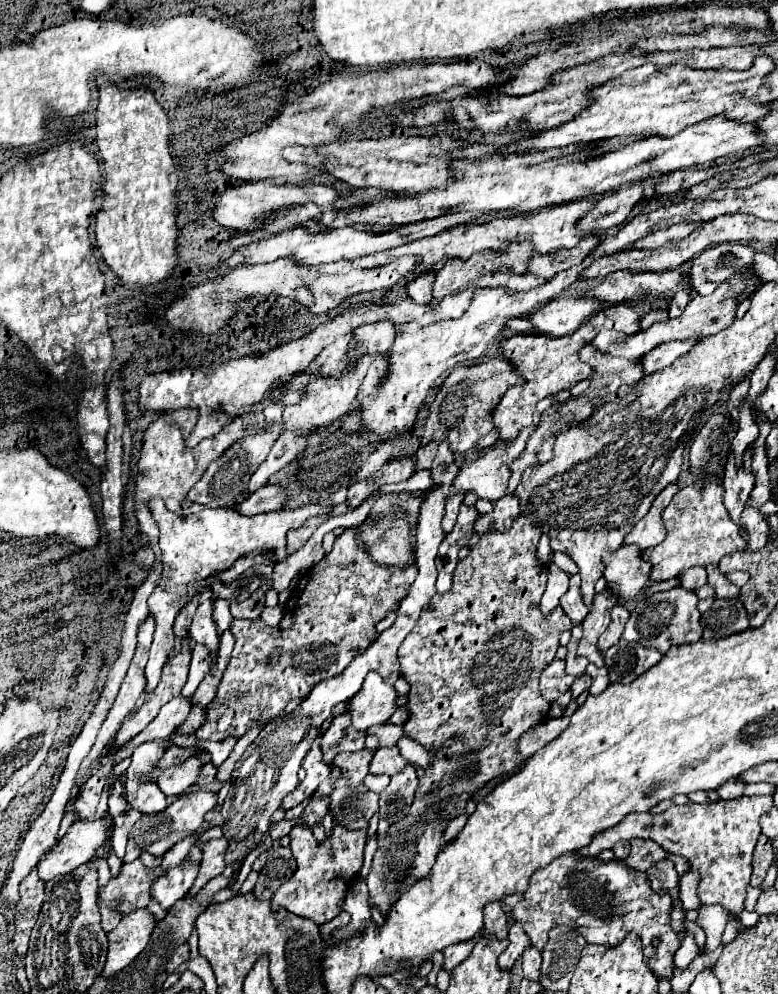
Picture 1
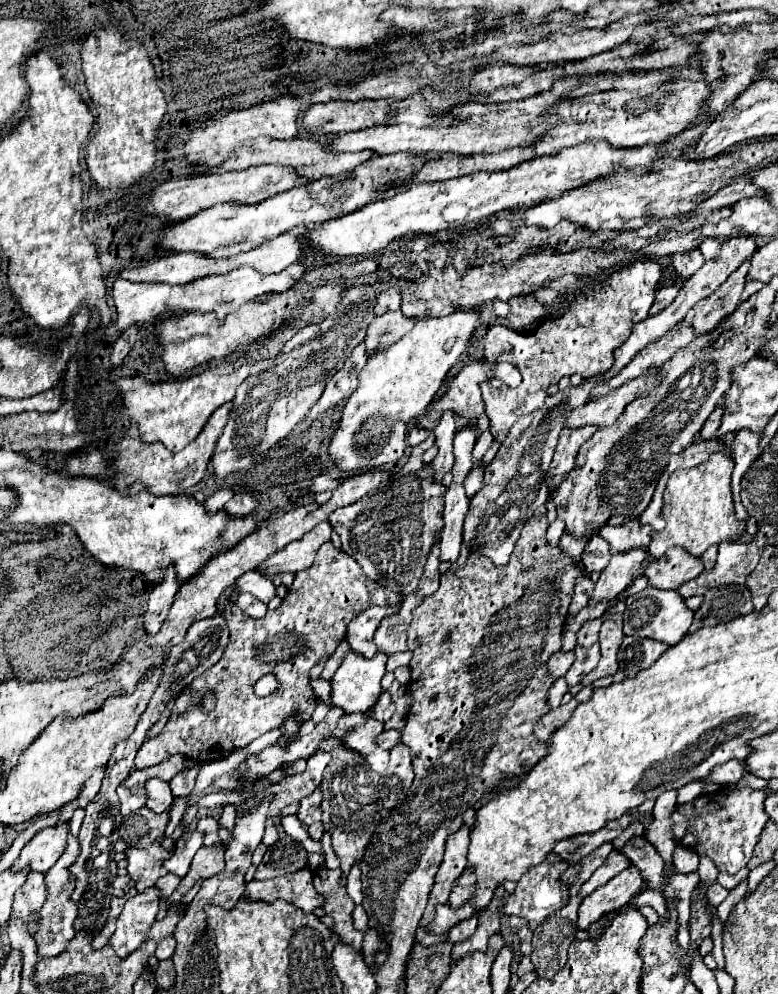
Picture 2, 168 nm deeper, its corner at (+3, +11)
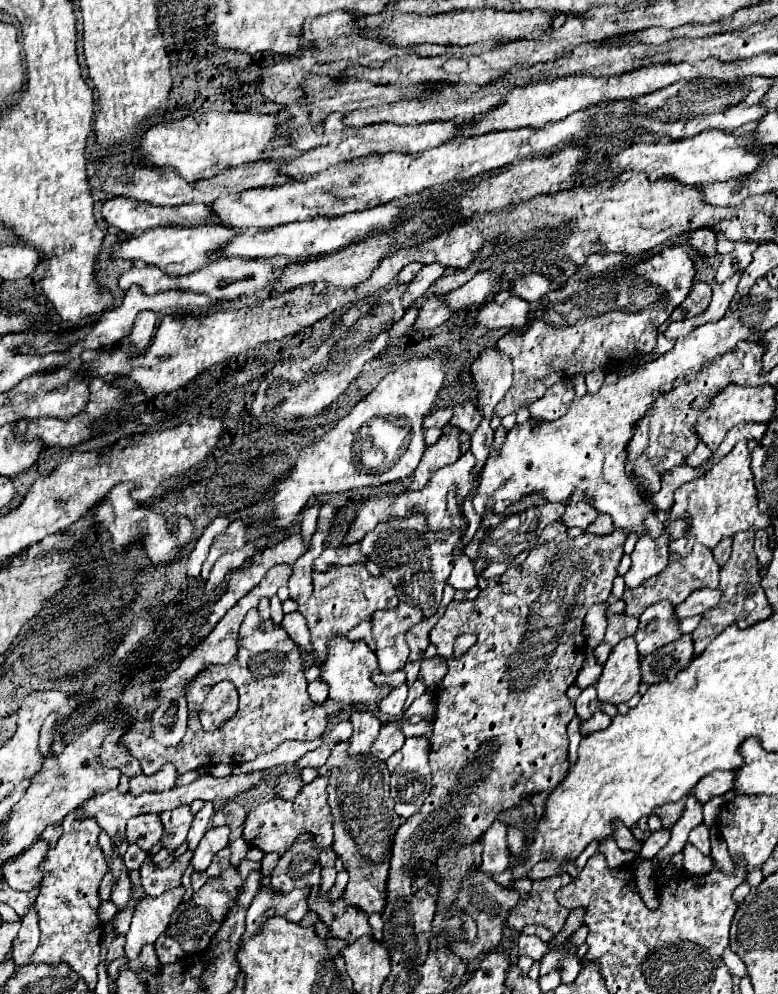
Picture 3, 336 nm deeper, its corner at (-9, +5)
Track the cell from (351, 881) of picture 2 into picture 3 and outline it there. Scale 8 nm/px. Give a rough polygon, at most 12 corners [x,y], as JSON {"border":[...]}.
{"border":[[379,914],[369,916],[374,930],[371,935],[379,942],[383,940],[384,922]]}

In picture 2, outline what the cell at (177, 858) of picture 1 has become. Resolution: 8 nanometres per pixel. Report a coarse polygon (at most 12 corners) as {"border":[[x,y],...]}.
{"border":[[203,817],[197,821],[199,833],[205,833],[205,845],[223,843],[217,837],[217,819]]}

